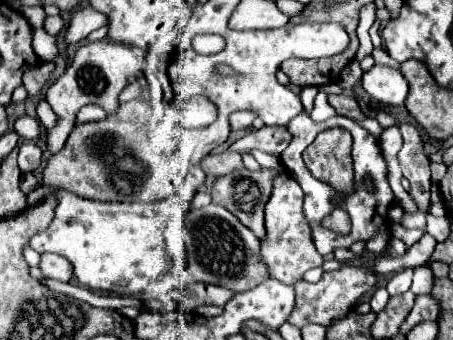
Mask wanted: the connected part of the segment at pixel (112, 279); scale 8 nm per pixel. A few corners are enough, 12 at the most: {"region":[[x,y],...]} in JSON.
{"region":[[198,158],[160,202],[58,192],[46,232],[90,290],[142,292],[174,268],[164,224],[204,184]]}

